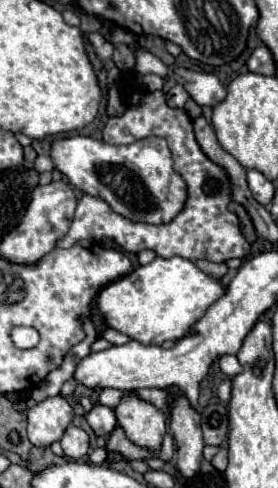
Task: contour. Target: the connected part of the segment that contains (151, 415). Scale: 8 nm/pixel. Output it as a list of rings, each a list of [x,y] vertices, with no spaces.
[[[127,393],[117,405],[115,415],[131,443],[151,451],[161,449],[167,433],[167,417],[161,415],[155,405]]]

